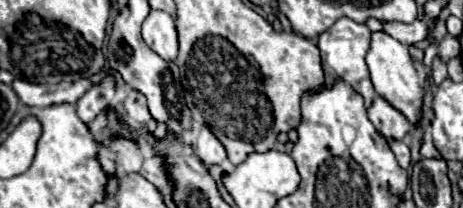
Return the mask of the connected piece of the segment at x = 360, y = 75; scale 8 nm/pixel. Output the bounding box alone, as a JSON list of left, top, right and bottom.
[318,18,376,108]

